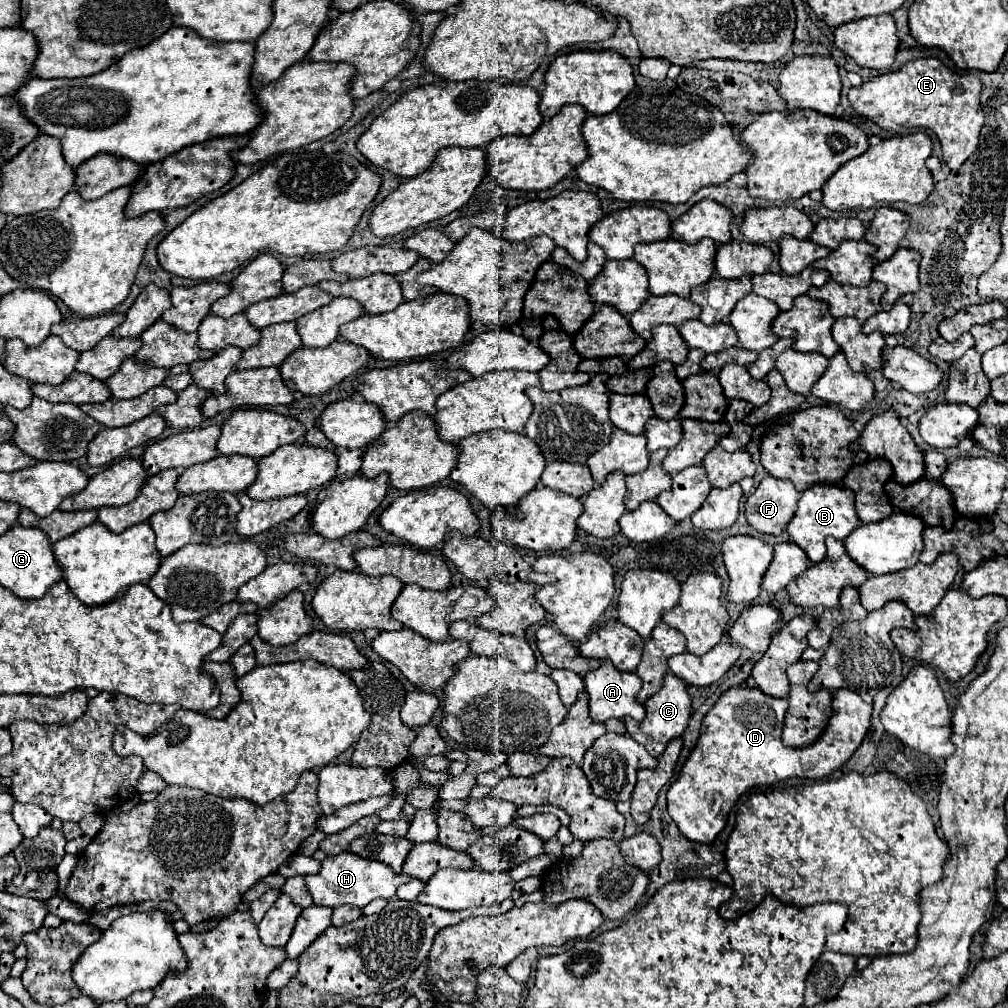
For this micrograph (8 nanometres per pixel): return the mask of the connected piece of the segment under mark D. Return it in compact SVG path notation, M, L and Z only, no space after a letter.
M745 685L725 691L719 697L719 701L711 707L711 711L703 719L701 737L699 737L695 749L691 751L689 759L685 761L679 779L667 791L669 815L687 839L697 841L697 843L715 841L715 837L723 831L723 827L727 823L727 815L729 815L731 807L737 803L737 799L745 791L749 791L753 787L775 785L775 783L791 779L791 777L823 779L823 777L831 775L855 753L855 749L861 745L861 741L865 739L865 733L869 731L869 725L871 725L869 723L871 721L871 705L865 703L859 697L859 693L855 693L855 691L837 689L833 695L833 715L831 715L825 731L821 733L821 737L809 747L791 749L781 743L781 725L783 725L785 709L787 709L785 697L769 697L769 695L761 693L761 689L745 687Z

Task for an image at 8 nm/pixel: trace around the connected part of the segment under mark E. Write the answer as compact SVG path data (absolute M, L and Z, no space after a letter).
M929 57L929 59L909 61L897 71L877 75L873 81L865 81L863 85L853 87L849 91L849 103L857 113L869 117L873 123L877 123L881 129L885 129L889 133L903 133L903 131L911 131L911 129L933 131L939 137L941 147L943 147L943 163L951 171L957 171L963 165L963 161L977 149L979 131L985 121L985 111L979 103L979 91L981 91L981 81L973 73L959 75L959 73L951 71L949 67L945 67L939 59Z

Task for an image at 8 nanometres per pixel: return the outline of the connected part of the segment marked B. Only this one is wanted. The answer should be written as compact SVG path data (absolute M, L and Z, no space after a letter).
M811 485L807 491L801 493L799 509L791 523L787 525L787 533L793 543L797 543L809 557L809 561L817 563L825 557L825 537L845 539L853 529L861 525L855 505L853 505L853 491L845 489L843 485Z

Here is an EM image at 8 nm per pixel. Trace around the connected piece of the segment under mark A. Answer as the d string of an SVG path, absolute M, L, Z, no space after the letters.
M603 661L599 669L593 669L585 673L585 691L589 693L589 709L591 709L591 719L595 723L603 723L611 717L623 719L623 717L633 717L641 721L645 717L645 707L637 701L637 693L641 691L643 681L637 677L637 673L627 673L627 671L617 671L609 661Z

